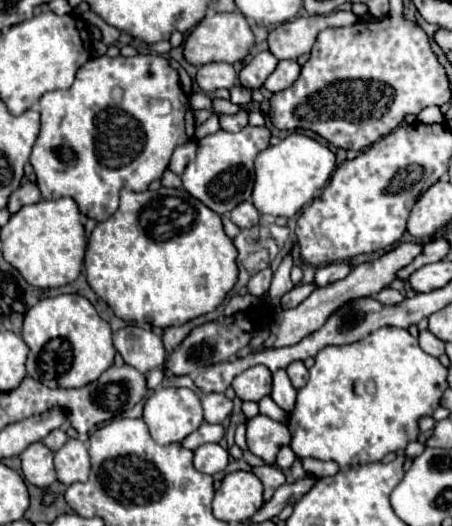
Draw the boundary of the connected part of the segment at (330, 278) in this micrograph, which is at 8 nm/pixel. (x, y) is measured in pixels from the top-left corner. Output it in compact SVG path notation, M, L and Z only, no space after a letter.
M329 263L329 265L315 271L313 283L317 287L325 287L325 285L331 285L335 281L345 279L349 275L349 271L351 271L351 265L347 265L347 263Z

